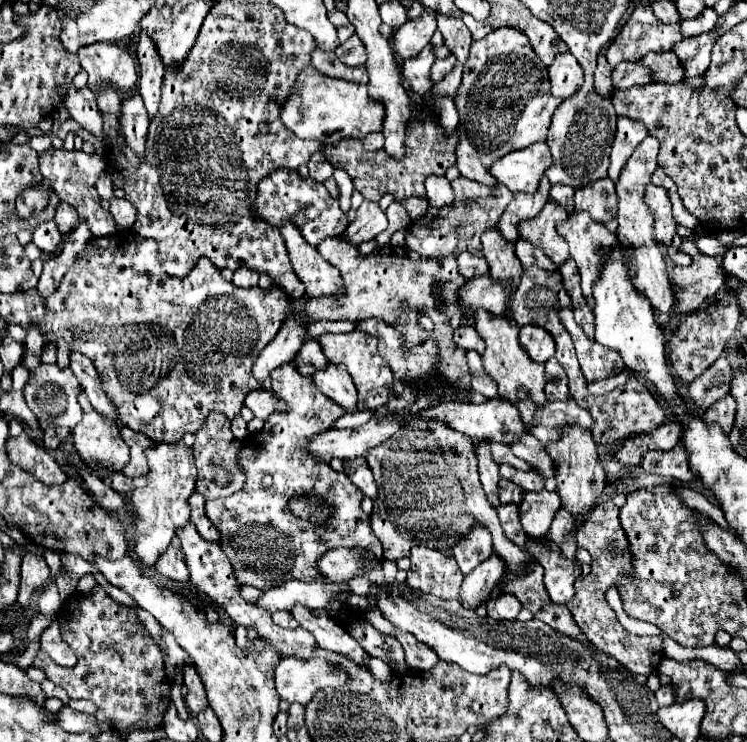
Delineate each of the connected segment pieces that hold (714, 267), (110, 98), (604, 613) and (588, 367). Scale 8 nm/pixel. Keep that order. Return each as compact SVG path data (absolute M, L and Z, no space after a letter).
M688 241L682 243L679 249L692 257L692 263L689 267L675 267L671 273L673 291L675 291L673 313L687 313L687 311L695 311L707 297L715 295L725 285L725 275L721 267L723 257L707 257Z
M103 91L103 95L97 95L99 99L99 109L103 113L115 115L117 119L121 119L121 99L119 95L115 95L113 91Z
M611 501L597 503L593 507L591 517L587 519L587 527L585 527L585 523L583 523L583 527L579 527L577 547L587 549L593 557L591 573L575 579L575 597L565 603L567 609L571 611L573 619L577 621L579 629L587 635L587 639L591 643L595 643L595 647L599 647L599 649L607 651L609 655L613 655L615 659L619 659L619 663L623 667L627 667L629 671L633 671L637 675L655 673L659 669L661 661L665 659L663 647L661 647L665 635L637 637L637 635L629 633L627 629L623 629L615 611L609 607L609 603L605 599L605 593L611 587L619 587L623 575L627 575L627 571L633 569L633 555L629 551L627 533L621 527L621 521L619 521L619 509Z
M569 307L561 311L561 319L563 319L563 325L569 331L573 343L575 343L579 365L581 365L583 375L589 383L613 377L625 369L623 361L619 359L619 355L615 355L615 351L607 351L607 347L599 347L599 343L589 341L583 335L583 329L575 323L573 311Z

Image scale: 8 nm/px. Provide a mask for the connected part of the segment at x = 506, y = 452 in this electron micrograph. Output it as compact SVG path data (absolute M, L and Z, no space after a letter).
M491 443L491 453L493 453L497 463L509 463L509 465L515 465L517 469L523 469L523 471L531 471L533 469L533 467L529 467L527 461L515 457L513 451L503 443Z

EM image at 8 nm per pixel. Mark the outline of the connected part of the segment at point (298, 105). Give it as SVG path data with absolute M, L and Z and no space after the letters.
M307 65L297 81L293 83L289 99L283 103L279 113L283 125L301 139L317 139L321 143L337 143L345 137L363 139L367 133L381 131L383 109L379 103L367 99L367 87L357 83L347 83L319 75L311 65Z

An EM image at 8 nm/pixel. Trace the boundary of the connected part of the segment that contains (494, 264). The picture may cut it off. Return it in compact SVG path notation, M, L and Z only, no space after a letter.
M495 229L485 231L481 235L481 243L483 243L483 257L489 263L489 277L493 281L507 281L511 285L511 295L513 295L523 271L515 255L515 245L501 239L499 231Z

